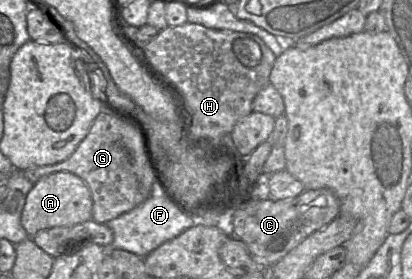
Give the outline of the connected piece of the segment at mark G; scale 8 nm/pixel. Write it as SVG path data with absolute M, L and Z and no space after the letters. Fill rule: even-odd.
M102 109L86 136L68 158L55 164L26 169L23 175L31 183L56 172L70 172L78 176L86 183L91 194L91 219L97 223L107 223L132 210L151 194L151 191L146 191L136 178L131 159L121 141L120 127L121 121Z

